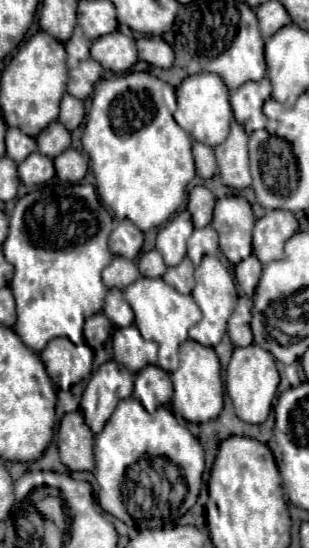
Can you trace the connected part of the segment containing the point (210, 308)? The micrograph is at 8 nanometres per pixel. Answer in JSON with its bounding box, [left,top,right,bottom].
[189,255,237,347]

